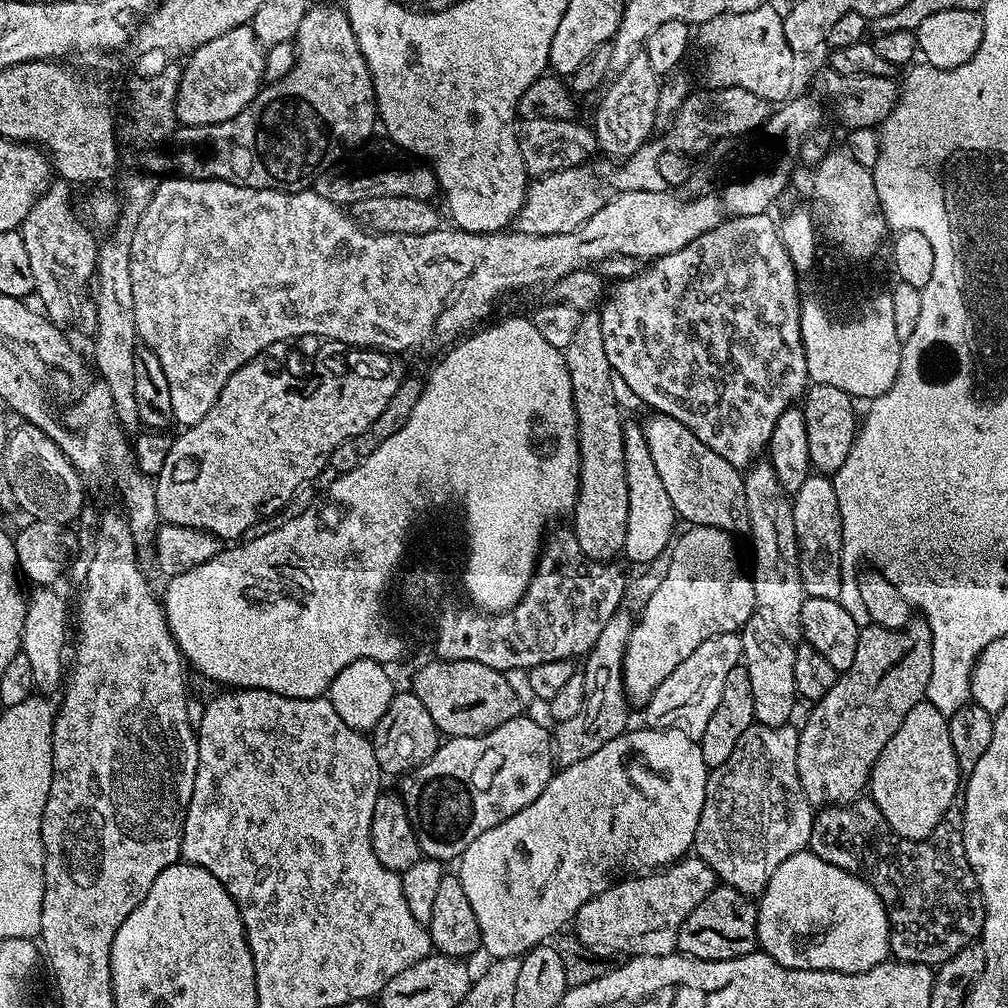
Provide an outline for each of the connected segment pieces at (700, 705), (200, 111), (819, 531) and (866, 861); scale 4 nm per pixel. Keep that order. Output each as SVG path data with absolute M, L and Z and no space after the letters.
M723 632L717 636L706 638L690 658L686 658L674 674L654 690L654 694L643 705L643 723L649 728L673 728L686 734L691 740L699 741L710 723L710 714L718 710L718 698L722 698L722 685L726 682L726 674L741 663L744 651L739 635L734 632Z
M248 24L240 25L194 49L180 74L176 118L181 125L217 124L234 118L259 94L264 79L265 49Z
M813 474L802 482L802 490L792 496L792 513L796 545L800 551L800 577L805 597L840 599L840 547L842 546L842 518L838 510L838 494L834 494L831 479L824 474Z
M861 798L836 816L840 825L836 828L836 848L826 852L834 866L866 881L884 903L888 917L888 947L897 961L906 964L923 964L924 939L930 943L945 944L949 953L973 943L981 935L984 901L972 879L972 867L968 864L964 849L964 833L959 827L935 828L924 840L907 840L893 832L882 818L878 806L870 798Z

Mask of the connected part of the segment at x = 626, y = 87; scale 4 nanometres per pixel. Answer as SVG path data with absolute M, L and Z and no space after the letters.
M644 54L633 56L632 61L625 68L619 69L615 76L603 89L604 98L596 112L594 131L599 151L605 152L605 157L621 162L632 156L653 135L652 127L655 126L656 120L658 121L658 98L662 80Z

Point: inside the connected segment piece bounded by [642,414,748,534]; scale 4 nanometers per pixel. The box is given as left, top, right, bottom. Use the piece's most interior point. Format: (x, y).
(704, 489)

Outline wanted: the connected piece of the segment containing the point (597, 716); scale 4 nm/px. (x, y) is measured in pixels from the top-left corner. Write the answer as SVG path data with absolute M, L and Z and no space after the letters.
M619 651L608 652L600 664L600 681L587 689L584 705L574 718L557 723L554 728L554 760L557 765L567 766L574 762L582 762L594 754L594 750L602 750L606 742L620 736L629 727L628 711L630 705L624 694L622 679L622 656Z

